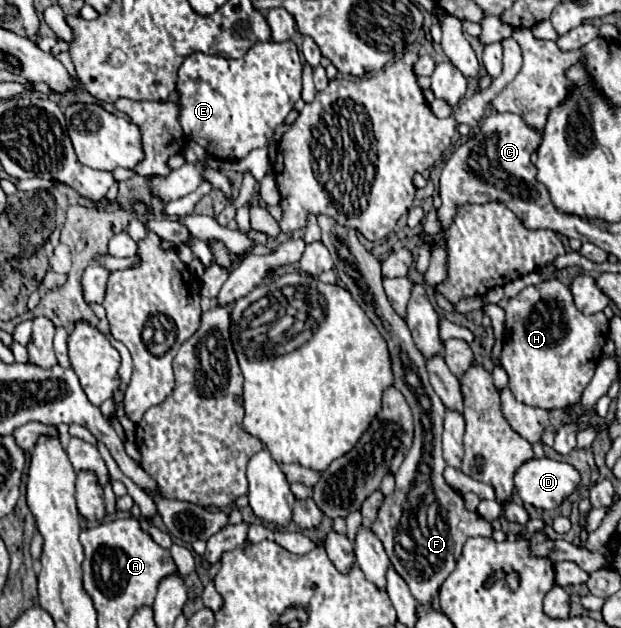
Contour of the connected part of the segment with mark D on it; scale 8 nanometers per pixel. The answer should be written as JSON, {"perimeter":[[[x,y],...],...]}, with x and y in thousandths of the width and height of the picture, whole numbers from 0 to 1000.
{"perimeter":[[[882,728],[847,734],[828,756],[831,785],[866,811],[895,811],[934,769],[931,750]]]}

